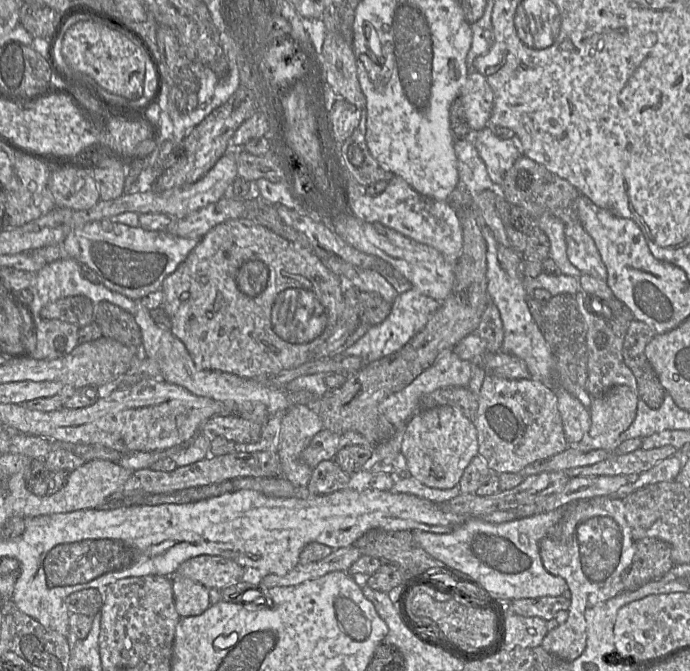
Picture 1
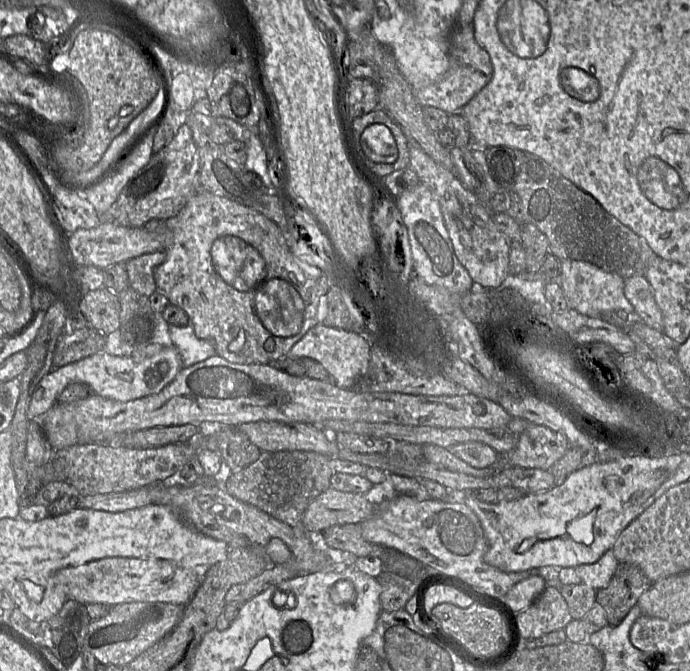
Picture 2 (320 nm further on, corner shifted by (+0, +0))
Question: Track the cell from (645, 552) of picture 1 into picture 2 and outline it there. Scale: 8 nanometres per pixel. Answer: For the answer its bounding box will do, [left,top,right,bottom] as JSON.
[595,563,652,624]

